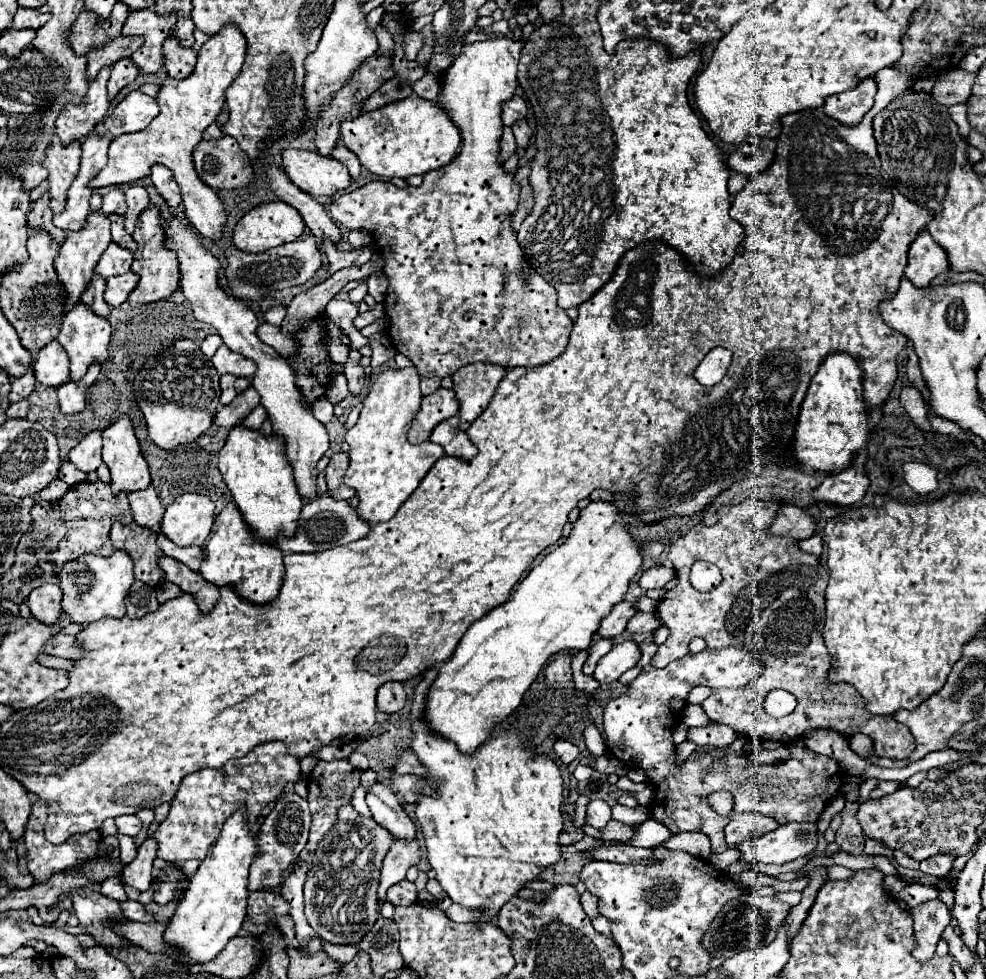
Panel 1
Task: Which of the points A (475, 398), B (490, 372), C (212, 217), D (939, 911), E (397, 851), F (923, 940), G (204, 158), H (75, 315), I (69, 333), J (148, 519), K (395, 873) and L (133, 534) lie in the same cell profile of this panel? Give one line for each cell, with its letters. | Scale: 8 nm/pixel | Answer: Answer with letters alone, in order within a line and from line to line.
A B
C
D F
E K
G
H I
J
L

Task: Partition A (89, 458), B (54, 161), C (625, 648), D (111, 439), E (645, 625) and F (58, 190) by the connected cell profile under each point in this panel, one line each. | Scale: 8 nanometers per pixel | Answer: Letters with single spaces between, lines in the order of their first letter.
A
B F
C
D
E

